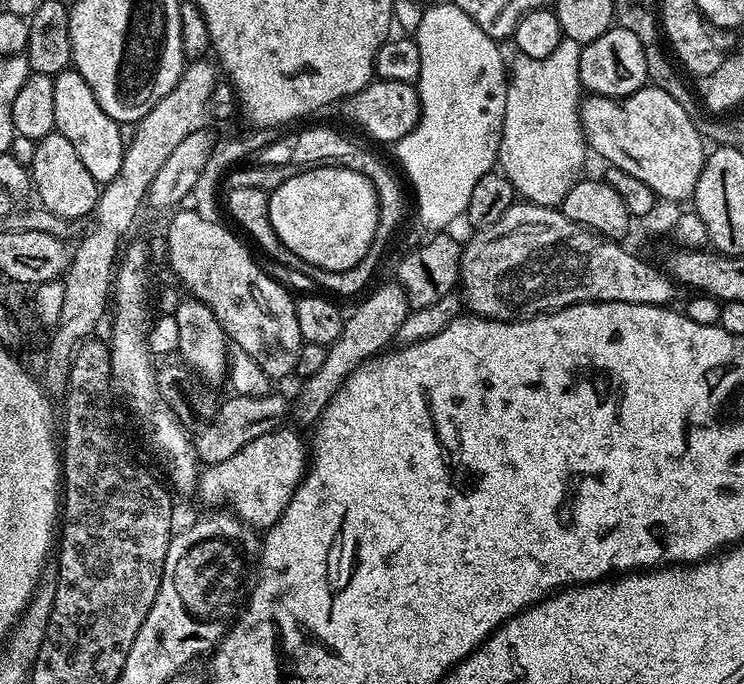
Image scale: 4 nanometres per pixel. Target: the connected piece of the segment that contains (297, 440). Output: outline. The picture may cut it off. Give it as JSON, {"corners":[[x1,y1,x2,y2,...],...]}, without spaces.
{"corners":[[281,426,274,432,262,434,262,438,254,438,254,442,246,442,238,454,226,458,226,462,209,464,200,473,198,481,198,496,201,496,208,506,218,506,222,500,226,500,235,515,239,516,249,528,253,530,267,530,282,518,290,498,294,498,296,488,304,479,306,471,306,461,309,459,310,452,304,449,304,440,296,432,291,432,287,426]]}

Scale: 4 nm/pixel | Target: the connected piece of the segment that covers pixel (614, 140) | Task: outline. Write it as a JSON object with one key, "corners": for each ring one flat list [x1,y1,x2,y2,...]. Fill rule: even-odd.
{"corners":[[645,86,623,98,589,95,580,105,580,124,584,127,584,139,595,155,597,152,611,167,626,170,626,174,634,174,634,178,646,182,661,201,687,201,698,186,706,159,706,141,691,116,666,94,666,90]]}

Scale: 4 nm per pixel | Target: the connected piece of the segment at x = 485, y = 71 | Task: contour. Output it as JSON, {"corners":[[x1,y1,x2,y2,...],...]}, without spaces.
{"corners":[[453,2,446,4,436,4,425,7,422,14,421,25,418,26,414,33,414,39,418,46,418,54,422,54,422,70,420,71,420,79,416,81,414,87,420,93,420,120,414,126,414,130,410,130,410,134,406,134,394,145,396,156,400,159,400,164,404,167,404,172,408,175,408,180,412,183,412,188,416,191,416,212,420,215,420,224,432,234,439,233,441,230,448,230,456,219,463,217,468,211,468,203,470,202,470,194,474,190,474,185,482,179,482,174,493,171,497,167,500,159,500,143,502,142,502,126,504,125,504,115,506,114,506,90,508,89,509,73,506,71,506,60,504,64,504,56,500,53,501,46,495,39,487,36,474,21,471,20,470,14,464,13]]}

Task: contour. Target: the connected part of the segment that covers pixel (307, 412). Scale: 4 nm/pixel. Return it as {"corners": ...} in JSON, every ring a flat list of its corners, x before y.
{"corners":[[391,283,382,285,377,292,369,291,363,297,365,300,353,310,352,317,349,320,347,317,341,323,338,338,332,341,322,370,303,381,304,393,300,396,300,408,304,411,304,420,309,426,319,421,320,415,336,397,337,390,348,380,348,376,358,371,363,364,379,357,387,349,384,347,395,341,402,322,406,322,410,311,408,299,399,283]]}

